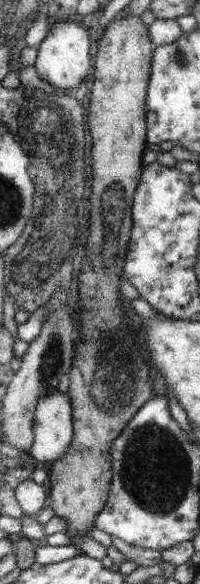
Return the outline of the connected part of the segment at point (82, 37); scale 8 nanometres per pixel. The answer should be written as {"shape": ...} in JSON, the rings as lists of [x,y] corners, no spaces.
{"shape":[[[76,19],[55,21],[37,47],[33,66],[42,81],[46,81],[52,87],[72,91],[84,79],[84,75],[88,75],[86,71],[91,69],[91,52],[88,31],[80,23],[76,23]]]}

